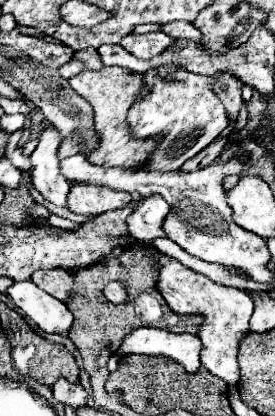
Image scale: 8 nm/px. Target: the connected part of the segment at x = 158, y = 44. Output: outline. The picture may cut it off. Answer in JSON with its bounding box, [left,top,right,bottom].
[121,30,175,60]

